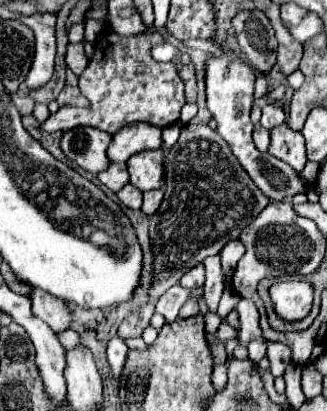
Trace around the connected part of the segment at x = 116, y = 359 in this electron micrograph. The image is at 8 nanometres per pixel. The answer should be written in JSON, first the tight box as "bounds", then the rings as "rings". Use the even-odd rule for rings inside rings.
{"bounds":[107,336,129,378],"rings":[[[115,336],[107,346],[107,360],[111,364],[111,370],[113,370],[115,378],[121,376],[121,364],[125,364],[125,354],[127,352],[129,352],[129,348],[125,346],[125,342],[119,336]]]}

